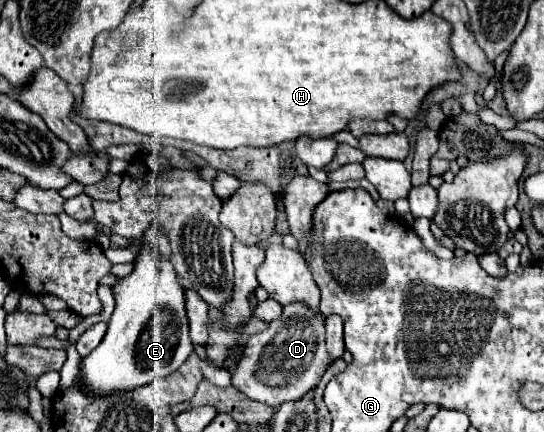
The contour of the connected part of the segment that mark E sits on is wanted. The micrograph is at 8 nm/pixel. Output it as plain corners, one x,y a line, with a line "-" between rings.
152,223
134,257
132,273
112,285
116,305
102,343
82,359
80,379
88,393
108,395
168,377
194,351
188,337
186,287
178,281
170,255
172,251
164,227

